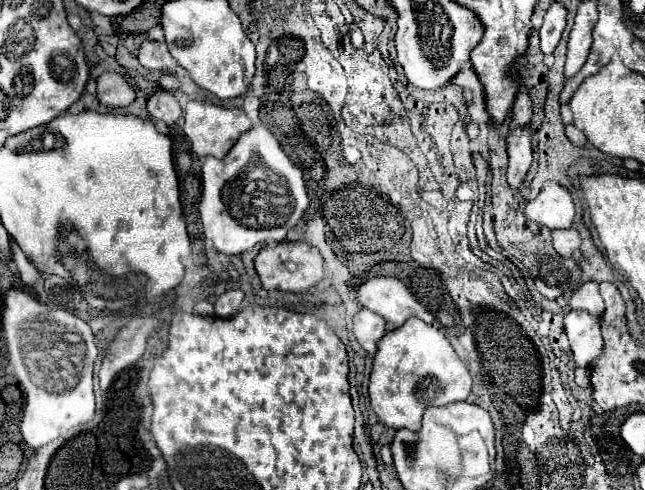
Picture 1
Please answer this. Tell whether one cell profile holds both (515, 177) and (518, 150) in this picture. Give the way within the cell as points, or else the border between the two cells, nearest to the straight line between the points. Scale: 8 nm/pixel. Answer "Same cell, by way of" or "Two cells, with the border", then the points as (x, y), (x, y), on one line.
Same cell, by way of (514, 177)

